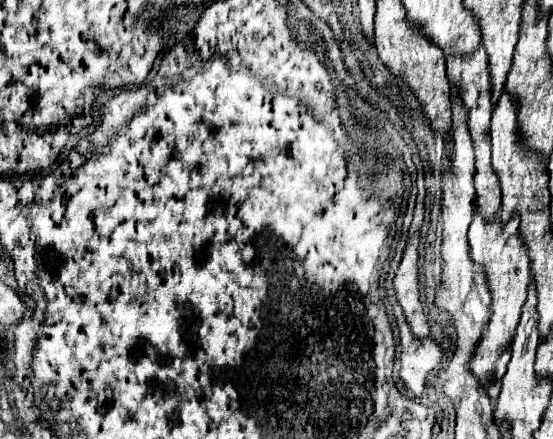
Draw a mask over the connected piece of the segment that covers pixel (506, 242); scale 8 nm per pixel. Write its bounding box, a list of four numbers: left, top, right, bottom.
[468,213,530,403]

